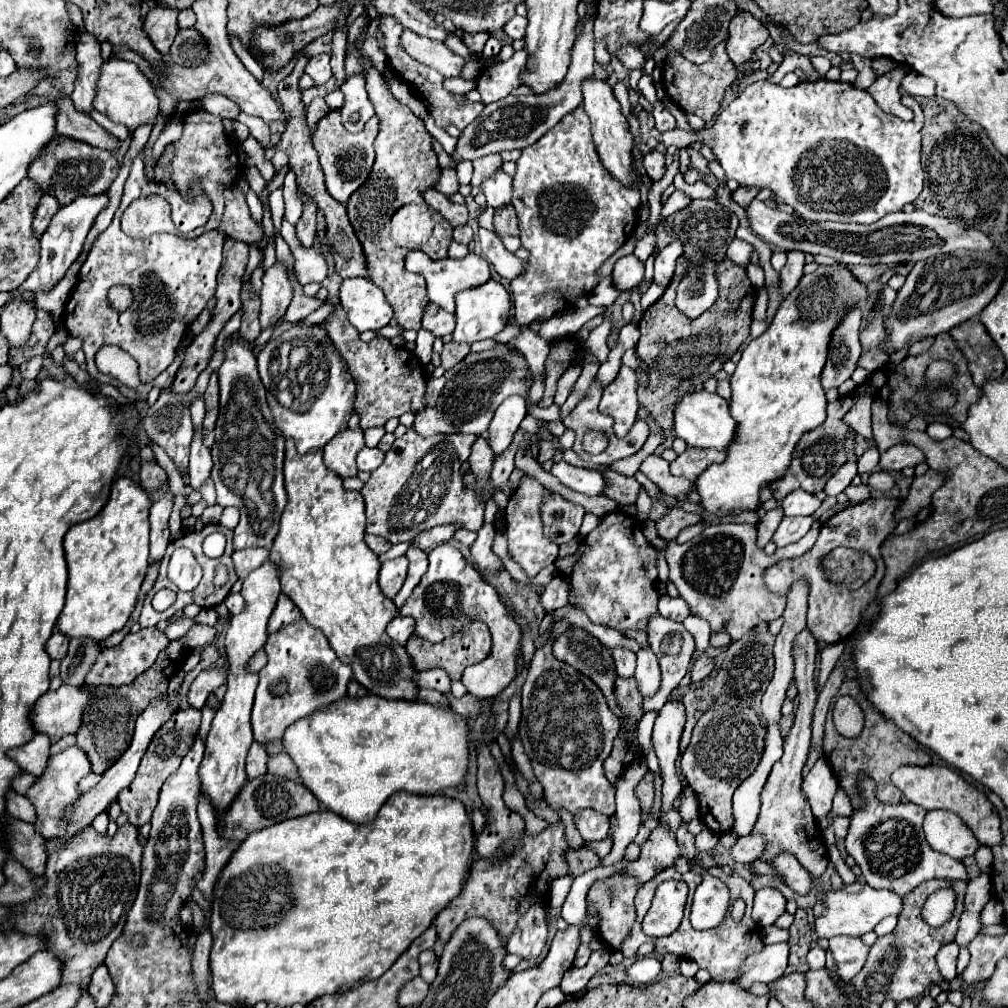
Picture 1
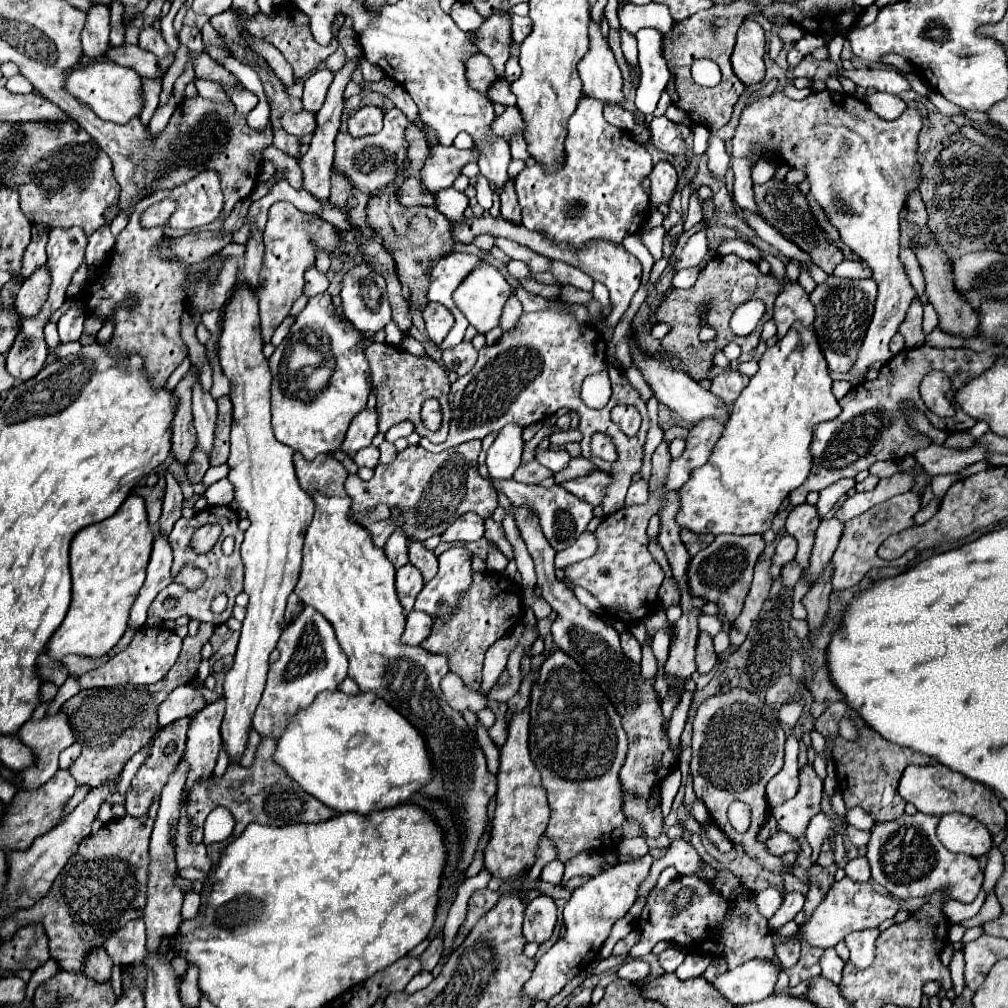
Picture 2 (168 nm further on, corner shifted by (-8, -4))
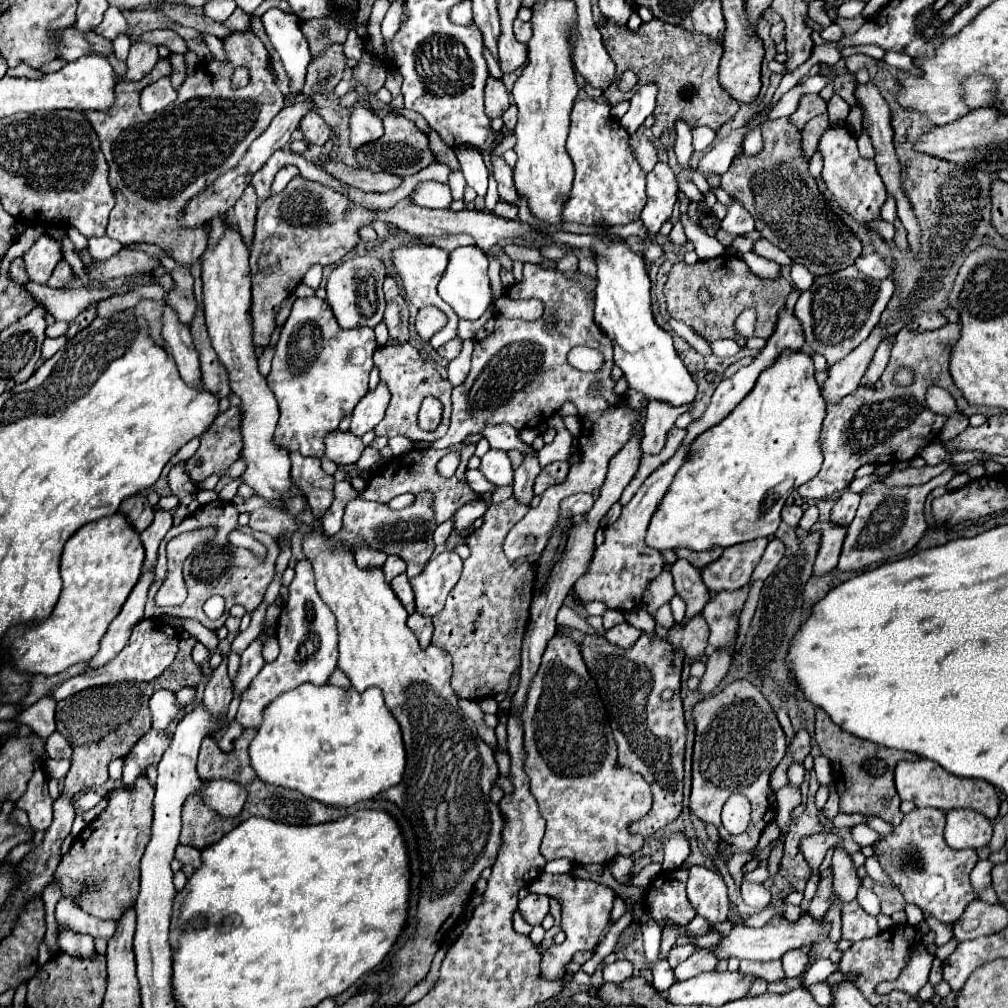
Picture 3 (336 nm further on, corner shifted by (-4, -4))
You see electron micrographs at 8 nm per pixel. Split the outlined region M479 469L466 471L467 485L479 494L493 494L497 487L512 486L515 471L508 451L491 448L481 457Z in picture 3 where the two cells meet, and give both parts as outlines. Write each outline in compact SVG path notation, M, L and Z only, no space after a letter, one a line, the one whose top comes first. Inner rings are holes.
M491 448L481 457L480 464L478 470L481 470L489 482L498 487L513 485L515 471L512 470L508 451Z
M470 469L466 471L467 485L479 494L493 494L496 492L496 486L492 482L489 482L487 478L481 473L481 470Z

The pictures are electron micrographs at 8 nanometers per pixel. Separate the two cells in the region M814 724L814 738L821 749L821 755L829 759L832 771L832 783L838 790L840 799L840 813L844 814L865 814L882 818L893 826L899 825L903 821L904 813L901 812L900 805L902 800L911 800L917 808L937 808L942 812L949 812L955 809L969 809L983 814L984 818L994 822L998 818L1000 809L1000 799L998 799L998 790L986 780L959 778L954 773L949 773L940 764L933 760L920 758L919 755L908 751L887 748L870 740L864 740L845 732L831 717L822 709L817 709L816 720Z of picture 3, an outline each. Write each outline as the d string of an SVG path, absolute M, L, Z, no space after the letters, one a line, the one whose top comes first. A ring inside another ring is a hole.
M817 709L815 721L812 732L821 749L821 755L829 759L832 783L839 792L840 813L875 816L893 826L899 825L903 821L904 813L899 810L902 800L894 782L895 767L903 760L917 761L920 759L919 755L887 748L845 732L822 709Z
M920 758L917 761L898 762L894 782L899 798L911 800L917 808L937 808L945 813L955 809L969 809L983 814L984 818L992 822L998 818L1000 799L996 787L986 780L959 778L933 760Z

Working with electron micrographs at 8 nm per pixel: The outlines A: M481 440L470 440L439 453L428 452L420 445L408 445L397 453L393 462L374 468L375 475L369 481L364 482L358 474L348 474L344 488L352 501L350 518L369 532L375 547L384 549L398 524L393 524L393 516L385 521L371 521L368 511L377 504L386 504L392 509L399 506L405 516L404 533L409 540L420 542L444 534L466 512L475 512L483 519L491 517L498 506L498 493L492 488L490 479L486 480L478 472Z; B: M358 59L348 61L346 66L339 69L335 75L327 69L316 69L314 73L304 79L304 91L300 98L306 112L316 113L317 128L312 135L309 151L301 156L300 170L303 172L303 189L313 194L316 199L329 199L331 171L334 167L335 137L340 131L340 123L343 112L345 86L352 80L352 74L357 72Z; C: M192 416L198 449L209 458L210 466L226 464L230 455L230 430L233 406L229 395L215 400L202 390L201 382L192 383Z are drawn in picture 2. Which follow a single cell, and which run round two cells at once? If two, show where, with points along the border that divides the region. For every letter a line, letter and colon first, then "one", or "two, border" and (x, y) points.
A: one
B: two, border (334, 75), (328, 86), (322, 106), (315, 112)
C: two, border (216, 400), (217, 417), (208, 455)

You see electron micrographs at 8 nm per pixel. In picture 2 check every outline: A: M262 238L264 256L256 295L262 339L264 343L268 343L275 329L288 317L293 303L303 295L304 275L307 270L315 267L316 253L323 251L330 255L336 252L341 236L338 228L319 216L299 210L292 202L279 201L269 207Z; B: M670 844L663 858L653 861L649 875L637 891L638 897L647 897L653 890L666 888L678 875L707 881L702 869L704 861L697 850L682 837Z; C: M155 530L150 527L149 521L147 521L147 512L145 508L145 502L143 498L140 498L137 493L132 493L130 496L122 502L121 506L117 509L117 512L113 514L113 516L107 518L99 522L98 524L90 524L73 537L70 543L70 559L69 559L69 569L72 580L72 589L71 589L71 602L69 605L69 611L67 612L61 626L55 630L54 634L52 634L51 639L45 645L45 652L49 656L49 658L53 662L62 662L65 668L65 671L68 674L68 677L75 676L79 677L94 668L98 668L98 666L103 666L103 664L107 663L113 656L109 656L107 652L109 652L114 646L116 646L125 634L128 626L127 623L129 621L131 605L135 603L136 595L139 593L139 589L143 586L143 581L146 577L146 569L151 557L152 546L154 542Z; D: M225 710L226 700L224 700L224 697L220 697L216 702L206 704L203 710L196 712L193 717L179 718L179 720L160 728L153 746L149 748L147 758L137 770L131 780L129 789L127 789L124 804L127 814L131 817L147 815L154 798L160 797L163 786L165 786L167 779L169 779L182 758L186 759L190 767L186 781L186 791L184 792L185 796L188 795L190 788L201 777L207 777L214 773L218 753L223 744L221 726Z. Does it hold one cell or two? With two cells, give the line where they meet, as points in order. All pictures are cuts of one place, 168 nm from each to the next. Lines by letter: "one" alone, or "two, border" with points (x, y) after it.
A: one
B: two, border (679, 874), (671, 865), (668, 865), (656, 877), (654, 889)
C: two, border (106, 654), (93, 657), (69, 654), (61, 661)
D: two, border (190, 717), (186, 729), (183, 757)

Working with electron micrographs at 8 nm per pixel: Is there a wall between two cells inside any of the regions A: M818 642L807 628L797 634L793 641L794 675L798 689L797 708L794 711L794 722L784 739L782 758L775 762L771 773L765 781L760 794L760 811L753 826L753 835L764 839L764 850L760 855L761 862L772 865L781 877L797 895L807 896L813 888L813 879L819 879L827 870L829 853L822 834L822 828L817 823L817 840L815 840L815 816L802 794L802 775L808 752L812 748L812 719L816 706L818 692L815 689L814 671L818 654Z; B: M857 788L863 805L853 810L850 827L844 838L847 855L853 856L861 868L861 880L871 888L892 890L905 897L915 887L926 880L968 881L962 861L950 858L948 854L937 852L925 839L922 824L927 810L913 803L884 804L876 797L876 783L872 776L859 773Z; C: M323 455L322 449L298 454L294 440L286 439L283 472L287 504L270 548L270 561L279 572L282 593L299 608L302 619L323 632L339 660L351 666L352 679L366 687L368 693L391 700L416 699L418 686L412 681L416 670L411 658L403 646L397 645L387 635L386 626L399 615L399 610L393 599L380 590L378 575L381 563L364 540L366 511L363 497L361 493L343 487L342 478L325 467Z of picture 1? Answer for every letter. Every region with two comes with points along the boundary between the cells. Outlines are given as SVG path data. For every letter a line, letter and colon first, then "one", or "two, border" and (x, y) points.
A: two, border (770, 863), (781, 852), (788, 852), (814, 877)
B: one
C: one

